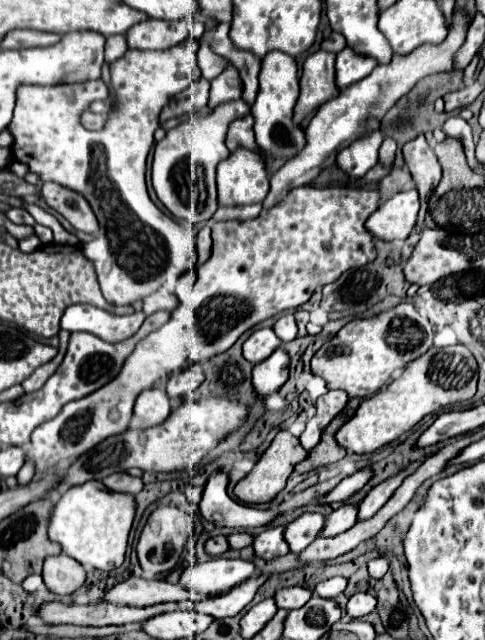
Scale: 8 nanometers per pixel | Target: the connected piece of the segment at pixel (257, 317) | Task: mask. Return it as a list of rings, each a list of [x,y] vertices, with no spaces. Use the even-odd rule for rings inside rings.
[[[293,188],[277,206],[263,210],[257,218],[245,222],[217,222],[213,224],[213,252],[211,258],[197,268],[197,282],[191,296],[171,312],[169,322],[145,336],[131,356],[127,358],[123,370],[115,380],[85,396],[83,400],[73,400],[63,406],[63,412],[55,420],[45,422],[35,428],[29,444],[25,446],[25,462],[33,462],[35,474],[43,474],[53,468],[61,458],[75,458],[91,450],[95,444],[109,436],[125,432],[129,428],[129,418],[133,414],[135,398],[145,390],[165,378],[165,374],[181,368],[187,360],[201,362],[229,350],[237,338],[257,326],[259,322],[305,304],[317,286],[335,282],[349,268],[361,268],[363,264],[375,260],[373,236],[365,228],[365,220],[379,208],[379,194],[375,190],[353,190],[353,188]]]

